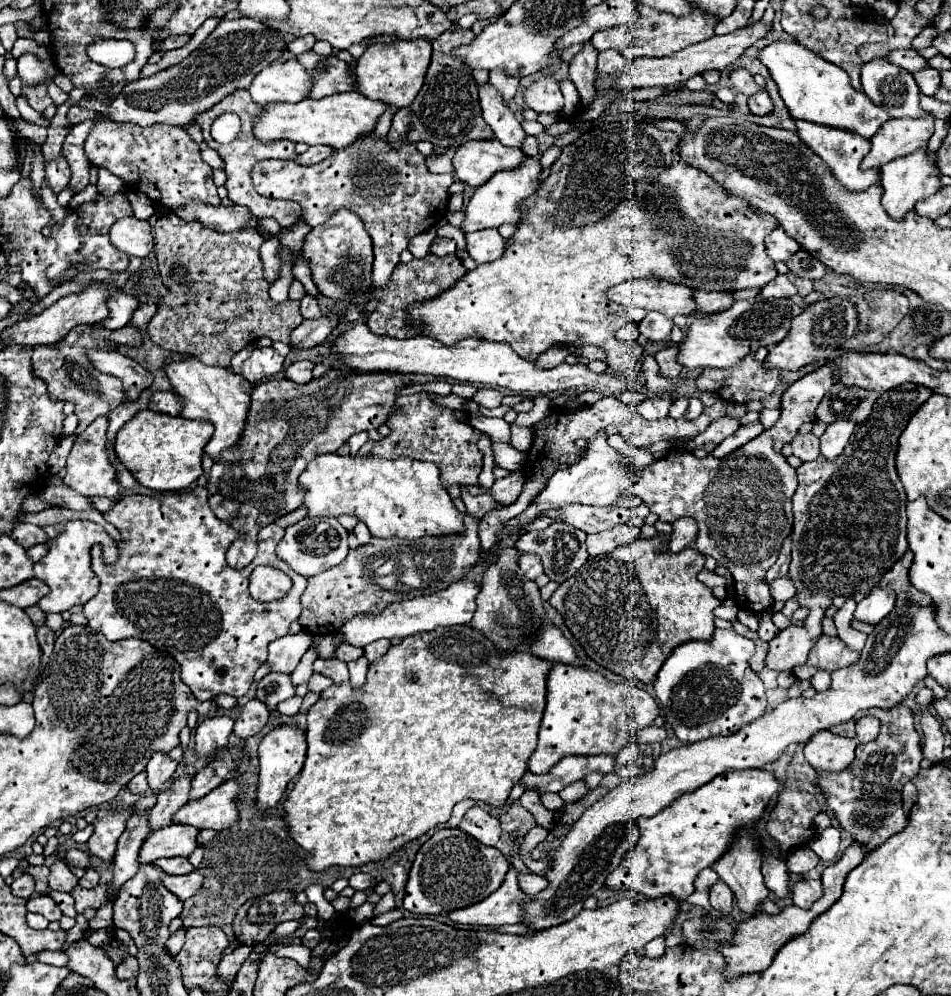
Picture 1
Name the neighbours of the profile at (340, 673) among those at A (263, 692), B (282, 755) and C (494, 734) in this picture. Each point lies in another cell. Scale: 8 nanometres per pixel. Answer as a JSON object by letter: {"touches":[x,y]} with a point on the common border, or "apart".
{"A":"apart","B":"apart","C":{"touches":[340,682]}}

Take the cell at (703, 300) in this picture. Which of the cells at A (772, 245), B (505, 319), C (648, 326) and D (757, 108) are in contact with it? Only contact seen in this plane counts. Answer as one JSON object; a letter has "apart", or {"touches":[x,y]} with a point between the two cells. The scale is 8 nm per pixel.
{"A":"apart","B":{"touches":[714,290]},"C":"apart","D":"apart"}

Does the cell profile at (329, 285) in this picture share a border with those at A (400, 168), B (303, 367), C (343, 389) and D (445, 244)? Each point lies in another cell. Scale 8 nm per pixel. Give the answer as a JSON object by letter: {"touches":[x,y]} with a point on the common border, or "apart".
{"A":{"touches":[366,232]},"B":"apart","C":"apart","D":"apart"}

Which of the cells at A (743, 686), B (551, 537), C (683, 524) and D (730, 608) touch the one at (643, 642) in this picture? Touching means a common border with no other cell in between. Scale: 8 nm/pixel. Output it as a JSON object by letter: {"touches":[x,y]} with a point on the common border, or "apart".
{"A":{"touches":[680,645]},"B":{"touches":[576,571]},"C":{"touches":[678,551]},"D":{"touches":[715,608]}}

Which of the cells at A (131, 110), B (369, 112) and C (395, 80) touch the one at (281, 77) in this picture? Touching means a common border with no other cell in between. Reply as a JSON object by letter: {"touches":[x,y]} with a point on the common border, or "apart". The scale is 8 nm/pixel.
{"A":{"touches":[263,69]},"B":{"touches":[286,102]},"C":"apart"}

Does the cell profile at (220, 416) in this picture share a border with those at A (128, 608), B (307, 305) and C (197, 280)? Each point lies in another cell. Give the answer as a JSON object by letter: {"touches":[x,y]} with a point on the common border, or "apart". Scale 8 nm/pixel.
{"A":"apart","B":"apart","C":{"touches":[206,363]}}

